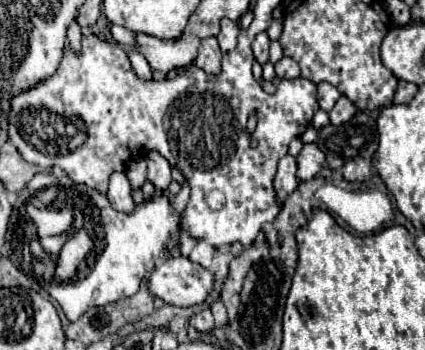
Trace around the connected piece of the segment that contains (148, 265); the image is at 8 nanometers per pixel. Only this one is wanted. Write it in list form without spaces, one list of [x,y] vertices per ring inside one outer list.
[[[155,193],[151,201],[143,201],[143,205],[135,207],[135,213],[121,213],[113,207],[107,207],[107,197],[99,199],[99,203],[91,201],[95,209],[103,209],[93,231],[93,241],[105,241],[105,247],[89,269],[85,277],[77,277],[71,283],[63,285],[57,281],[47,283],[47,293],[61,305],[63,313],[69,321],[77,321],[89,307],[101,307],[113,303],[117,299],[135,295],[139,291],[141,281],[155,269],[159,261],[165,259],[165,251],[177,247],[177,233],[181,225],[181,215],[173,211],[171,201],[163,193]]]

